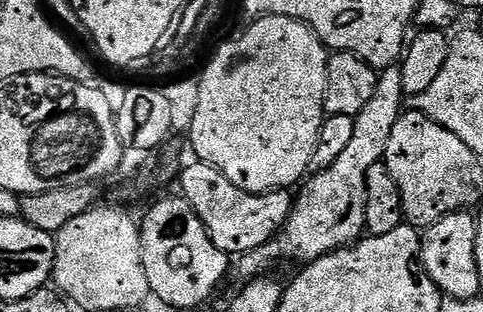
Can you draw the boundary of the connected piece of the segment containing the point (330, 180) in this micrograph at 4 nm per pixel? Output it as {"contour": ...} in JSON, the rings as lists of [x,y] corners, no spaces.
{"contour":[[[399,65],[390,66],[377,77],[376,91],[374,96],[370,96],[370,104],[366,104],[366,108],[362,108],[362,112],[354,118],[354,140],[350,140],[350,145],[343,150],[342,156],[338,156],[338,160],[334,160],[334,164],[330,164],[330,168],[313,173],[303,183],[303,186],[305,185],[304,191],[301,192],[300,198],[298,194],[298,197],[293,201],[292,215],[288,218],[288,223],[284,225],[283,230],[262,248],[252,250],[248,254],[239,255],[240,274],[244,277],[244,280],[267,275],[269,273],[268,265],[275,258],[282,257],[283,254],[289,254],[294,261],[300,262],[299,264],[307,264],[313,262],[316,258],[321,258],[330,252],[360,241],[366,230],[364,225],[364,217],[366,216],[366,172],[370,172],[370,168],[374,168],[374,164],[384,161],[386,144],[390,144],[390,132],[394,132],[394,124],[398,124],[401,113],[405,109],[405,99],[406,95],[402,88],[402,72]]]}

